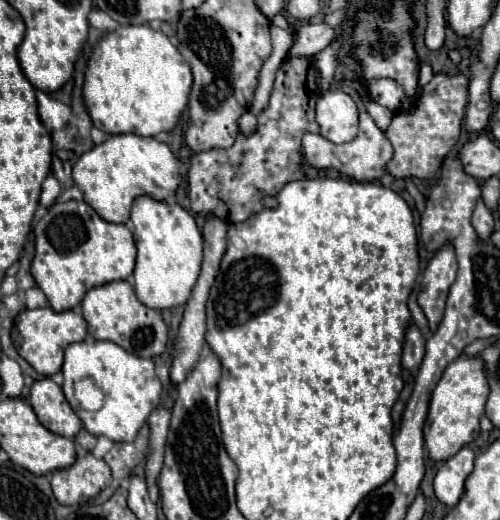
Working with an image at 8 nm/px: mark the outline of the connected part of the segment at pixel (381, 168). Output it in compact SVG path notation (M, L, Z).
M362 109L360 111L360 131L354 141L344 143L344 145L334 145L332 141L324 139L322 135L306 133L302 137L302 149L304 149L304 159L308 165L316 169L336 169L338 173L356 179L356 181L376 181L386 173L386 163L392 159L392 145L386 139L386 135L376 127L372 117Z

